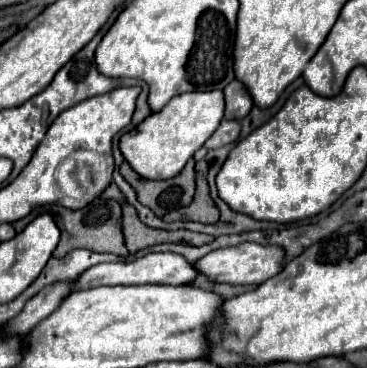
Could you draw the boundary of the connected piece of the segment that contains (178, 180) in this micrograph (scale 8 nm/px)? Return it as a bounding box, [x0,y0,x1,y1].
[120,159,194,217]

